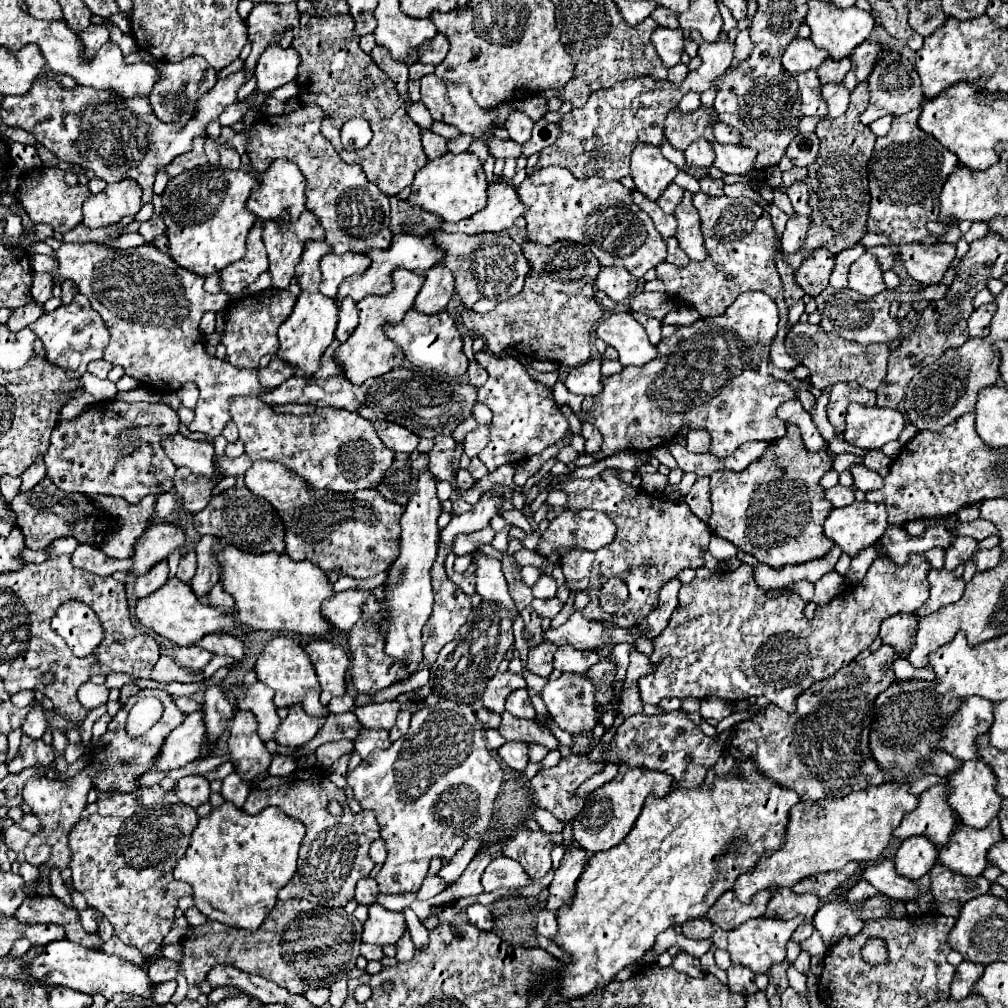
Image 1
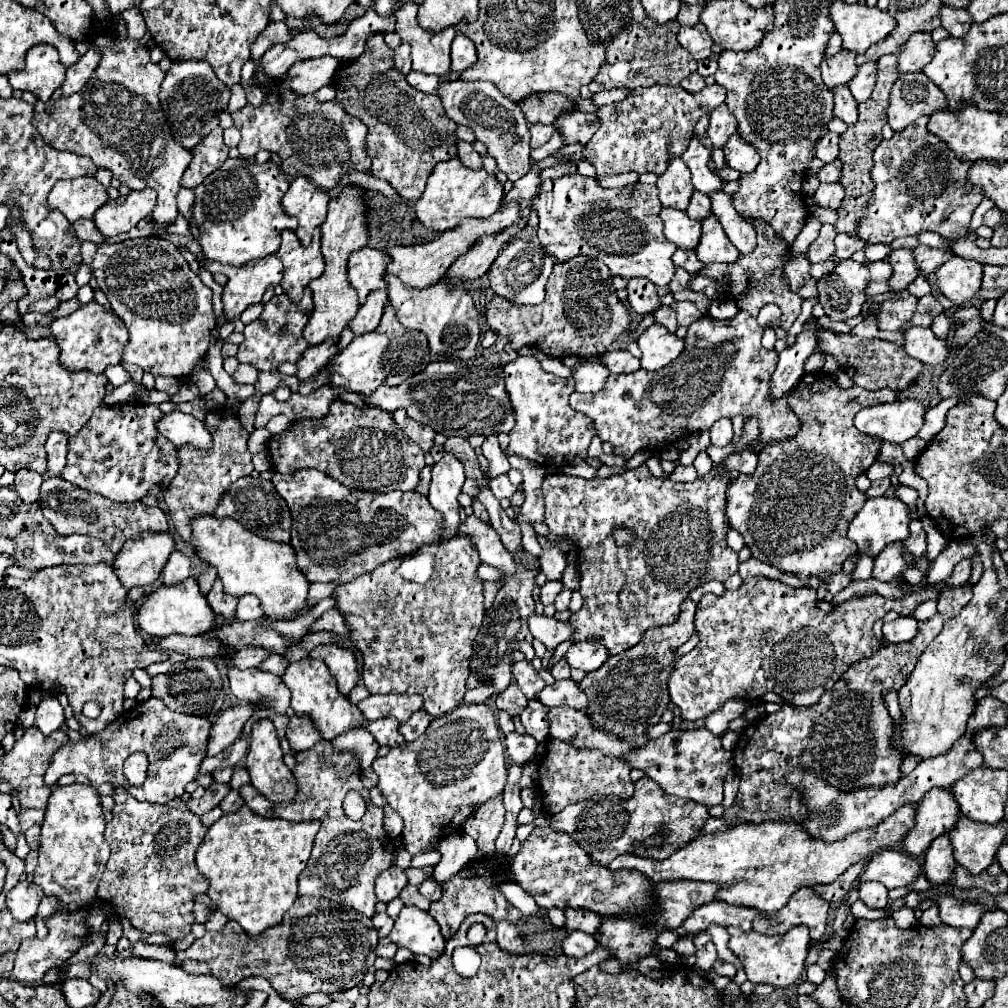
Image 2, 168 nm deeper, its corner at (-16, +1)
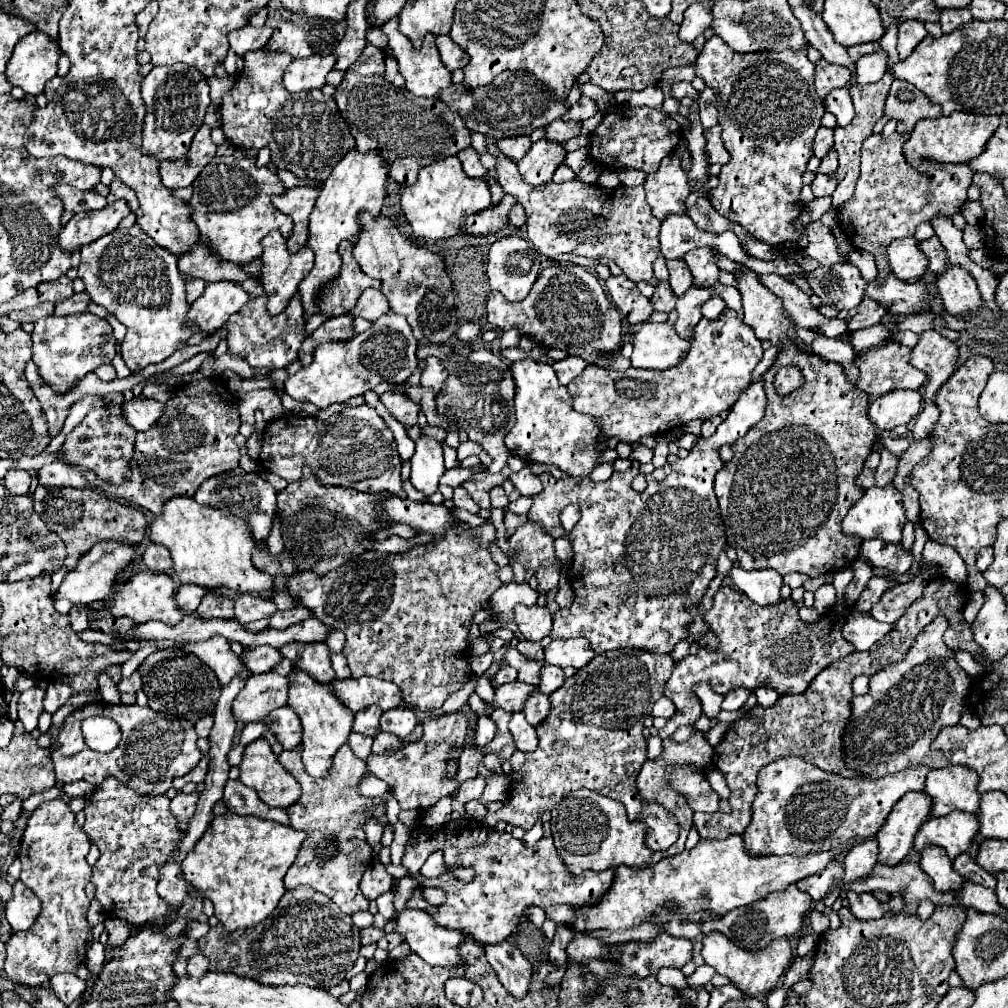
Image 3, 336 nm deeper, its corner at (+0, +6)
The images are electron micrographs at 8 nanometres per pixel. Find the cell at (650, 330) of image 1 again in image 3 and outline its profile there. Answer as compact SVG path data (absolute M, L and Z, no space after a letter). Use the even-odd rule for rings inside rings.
M654 282L654 286L656 286L656 292L650 298L654 310L658 310L658 312L670 312L670 310L674 310L674 306L676 306L676 294L672 294L670 284L668 282Z

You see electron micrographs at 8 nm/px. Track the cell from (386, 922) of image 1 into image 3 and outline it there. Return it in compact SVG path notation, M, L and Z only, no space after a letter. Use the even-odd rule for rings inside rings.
M402 910L396 914L394 932L400 934L412 952L416 952L428 964L456 966L460 964L458 944L464 934L460 930L448 930L436 926L424 910Z

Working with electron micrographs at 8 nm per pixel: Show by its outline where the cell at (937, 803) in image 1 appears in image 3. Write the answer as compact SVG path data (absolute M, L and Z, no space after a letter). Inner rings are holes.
M908 792L900 798L886 822L876 834L880 852L878 860L882 864L894 866L900 862L914 846L914 836L920 826L932 816L932 798L924 792Z

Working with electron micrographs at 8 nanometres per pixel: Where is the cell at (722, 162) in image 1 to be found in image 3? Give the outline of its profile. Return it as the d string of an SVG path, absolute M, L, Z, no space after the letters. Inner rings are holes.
M714 126L712 130L704 130L704 138L706 138L706 154L710 158L712 164L728 164L730 162L730 154L724 148L724 142L720 138L720 126Z

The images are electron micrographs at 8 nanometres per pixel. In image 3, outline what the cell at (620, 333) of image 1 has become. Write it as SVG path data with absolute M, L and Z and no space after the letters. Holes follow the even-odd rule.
M642 324L632 336L634 352L630 362L634 368L670 368L676 366L688 352L690 344L682 340L674 326L664 324Z

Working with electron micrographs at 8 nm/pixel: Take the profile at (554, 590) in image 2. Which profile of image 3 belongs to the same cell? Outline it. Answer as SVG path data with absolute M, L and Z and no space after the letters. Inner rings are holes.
M502 584L494 594L492 594L492 610L496 612L498 616L498 622L500 624L508 624L512 618L512 612L514 612L514 606L516 604L526 604L526 606L532 606L536 604L536 598L538 598L538 592L530 586L530 584Z

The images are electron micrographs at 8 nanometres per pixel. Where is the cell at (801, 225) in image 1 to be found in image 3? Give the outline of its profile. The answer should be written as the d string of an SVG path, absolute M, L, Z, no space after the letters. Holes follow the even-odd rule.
M812 222L806 226L806 236L808 236L808 246L804 252L818 260L820 266L832 266L836 262L844 262L846 258L840 256L836 250L836 240L830 234L830 228L826 228L822 222Z

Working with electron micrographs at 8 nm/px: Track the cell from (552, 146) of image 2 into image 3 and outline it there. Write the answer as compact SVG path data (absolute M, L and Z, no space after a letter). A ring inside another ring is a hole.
M554 120L552 124L548 124L546 128L546 140L554 142L554 144L564 144L566 140L574 138L580 134L580 124L578 122L560 122L560 120Z

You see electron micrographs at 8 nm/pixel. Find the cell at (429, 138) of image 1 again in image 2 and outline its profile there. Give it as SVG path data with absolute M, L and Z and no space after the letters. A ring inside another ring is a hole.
M458 141L458 159L470 169L482 169L482 157L474 151L472 143Z

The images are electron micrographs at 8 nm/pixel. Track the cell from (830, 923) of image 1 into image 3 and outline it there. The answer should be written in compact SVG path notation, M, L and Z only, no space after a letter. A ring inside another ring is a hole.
M960 854L956 860L954 860L954 870L970 880L970 882L976 882L976 884L982 884L986 888L996 888L996 878L992 874L988 874L984 868L978 866L976 860L972 860L968 854Z

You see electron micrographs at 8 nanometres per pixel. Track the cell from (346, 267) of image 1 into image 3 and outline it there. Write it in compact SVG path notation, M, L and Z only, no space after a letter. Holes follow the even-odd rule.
M348 240L340 242L338 252L342 256L342 270L338 280L330 282L320 292L318 304L322 308L322 314L328 314L328 316L344 314L356 304L364 288L380 288L380 280L374 280L360 270L360 266L352 256L352 250L354 250L354 242L348 242Z

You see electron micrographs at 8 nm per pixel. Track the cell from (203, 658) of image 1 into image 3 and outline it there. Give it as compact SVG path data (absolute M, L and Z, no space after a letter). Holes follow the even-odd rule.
M272 646L244 648L244 652L240 654L240 660L254 674L264 674L264 672L268 672L272 666L276 666L280 662L280 652L276 648L272 648Z

